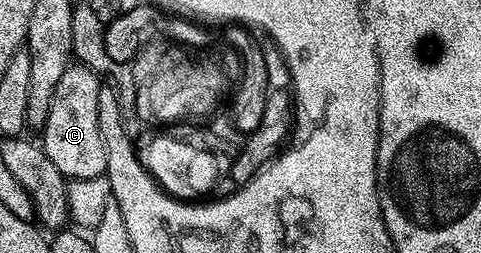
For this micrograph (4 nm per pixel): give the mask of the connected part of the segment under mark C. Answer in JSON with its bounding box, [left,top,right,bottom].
[42,65,106,178]

